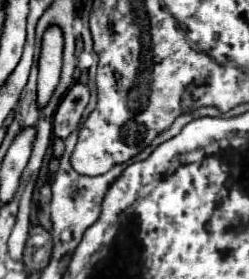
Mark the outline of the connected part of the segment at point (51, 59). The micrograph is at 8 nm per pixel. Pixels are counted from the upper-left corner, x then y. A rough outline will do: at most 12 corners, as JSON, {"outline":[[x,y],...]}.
{"outline":[[49,26],[41,42],[37,102],[45,106],[61,74],[63,32]]}

